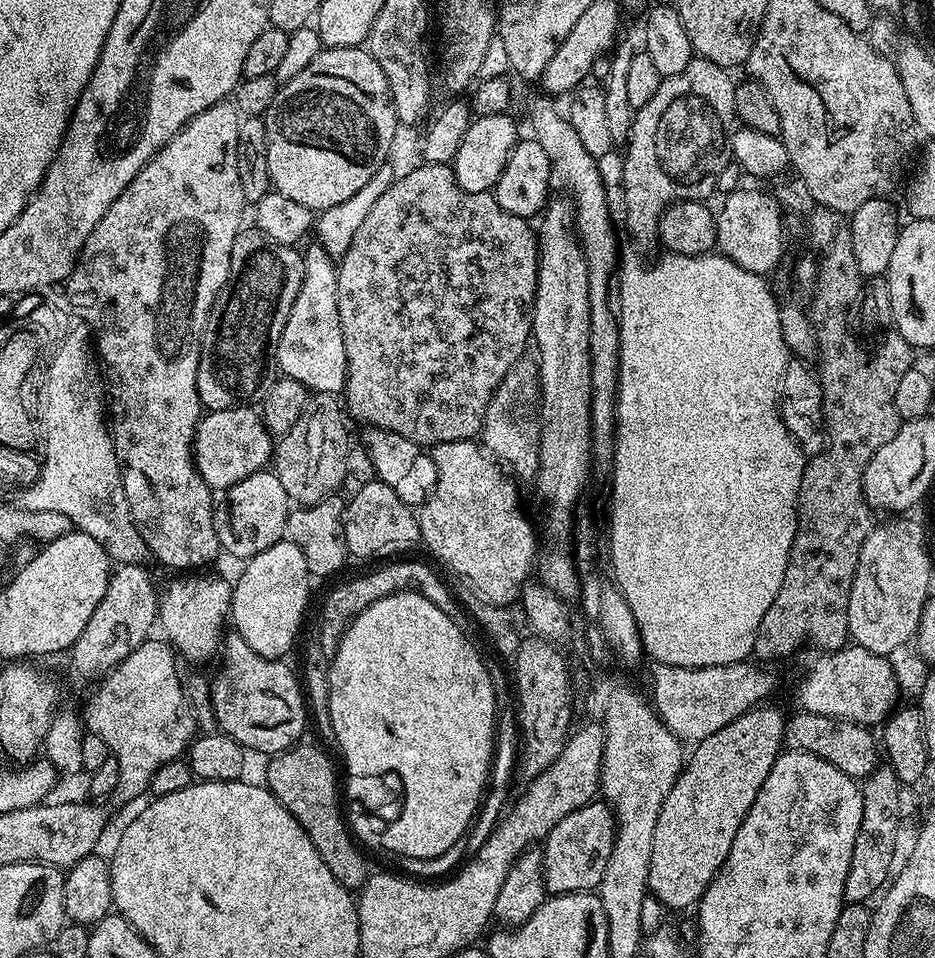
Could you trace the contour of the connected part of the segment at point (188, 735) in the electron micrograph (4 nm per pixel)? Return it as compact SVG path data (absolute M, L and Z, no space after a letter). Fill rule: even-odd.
M163 639L144 640L142 646L134 650L134 654L130 654L103 676L84 704L83 727L91 735L102 738L109 753L118 758L119 795L136 796L139 792L147 793L156 771L166 766L166 762L181 759L197 735L196 719L188 704L188 696L184 693L182 675L176 669L176 660L178 661L177 653Z

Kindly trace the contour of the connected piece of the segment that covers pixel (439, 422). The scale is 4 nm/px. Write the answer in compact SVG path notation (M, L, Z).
M421 163L404 177L393 179L390 190L370 206L358 234L350 242L350 250L338 262L336 268L336 301L338 322L342 326L342 342L346 342L346 366L348 381L344 383L343 399L346 412L353 421L361 420L364 426L390 430L410 438L421 446L435 446L442 442L458 442L479 437L484 427L486 410L492 401L492 393L504 381L506 374L525 355L524 347L532 340L532 303L536 297L536 275L540 246L537 233L527 219L515 216L498 206L492 192L470 194L458 186L456 176L446 164Z

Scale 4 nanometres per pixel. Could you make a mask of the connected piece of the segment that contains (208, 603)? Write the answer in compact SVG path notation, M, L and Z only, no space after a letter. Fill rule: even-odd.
M180 574L177 580L172 580L158 596L158 628L161 628L163 639L181 657L188 660L208 660L212 654L219 651L232 604L232 587L229 581L224 581L208 574Z

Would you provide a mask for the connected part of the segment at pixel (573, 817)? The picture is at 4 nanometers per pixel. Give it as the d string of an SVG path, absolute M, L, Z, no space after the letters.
M593 802L566 814L542 841L544 886L549 893L561 896L567 892L591 892L599 889L606 862L614 850L616 817L604 802Z

